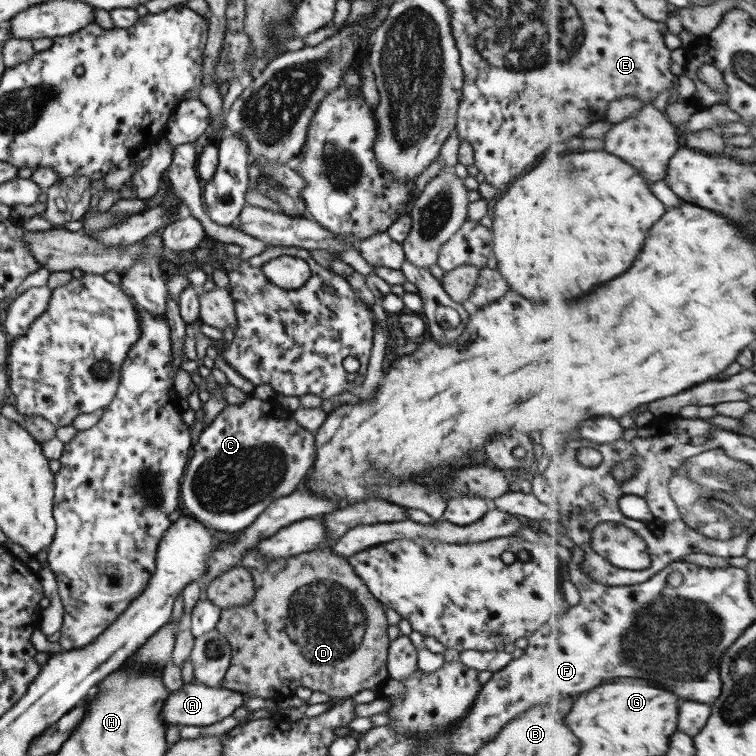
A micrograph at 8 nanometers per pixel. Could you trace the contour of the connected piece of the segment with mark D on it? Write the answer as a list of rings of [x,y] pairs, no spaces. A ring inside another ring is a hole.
[[[253,546],[247,554],[241,556],[238,564],[245,567],[251,574],[253,585],[255,585],[255,596],[253,596],[251,604],[247,604],[247,606],[220,609],[219,620],[217,620],[214,629],[227,640],[227,644],[230,646],[230,662],[227,670],[225,670],[221,687],[227,690],[235,690],[235,692],[241,693],[245,698],[271,699],[276,704],[281,700],[293,697],[297,686],[305,686],[305,688],[309,688],[311,691],[319,690],[319,692],[329,695],[329,698],[339,699],[352,697],[361,692],[361,690],[378,690],[380,685],[388,679],[386,656],[390,640],[387,636],[388,624],[385,621],[383,605],[369,593],[365,583],[357,577],[353,567],[345,558],[341,558],[337,552],[333,552],[331,549],[317,550],[315,548],[307,552],[295,554],[295,556],[289,556],[289,558],[275,558],[275,560],[267,562],[261,556],[261,552],[257,552],[257,546]]]

